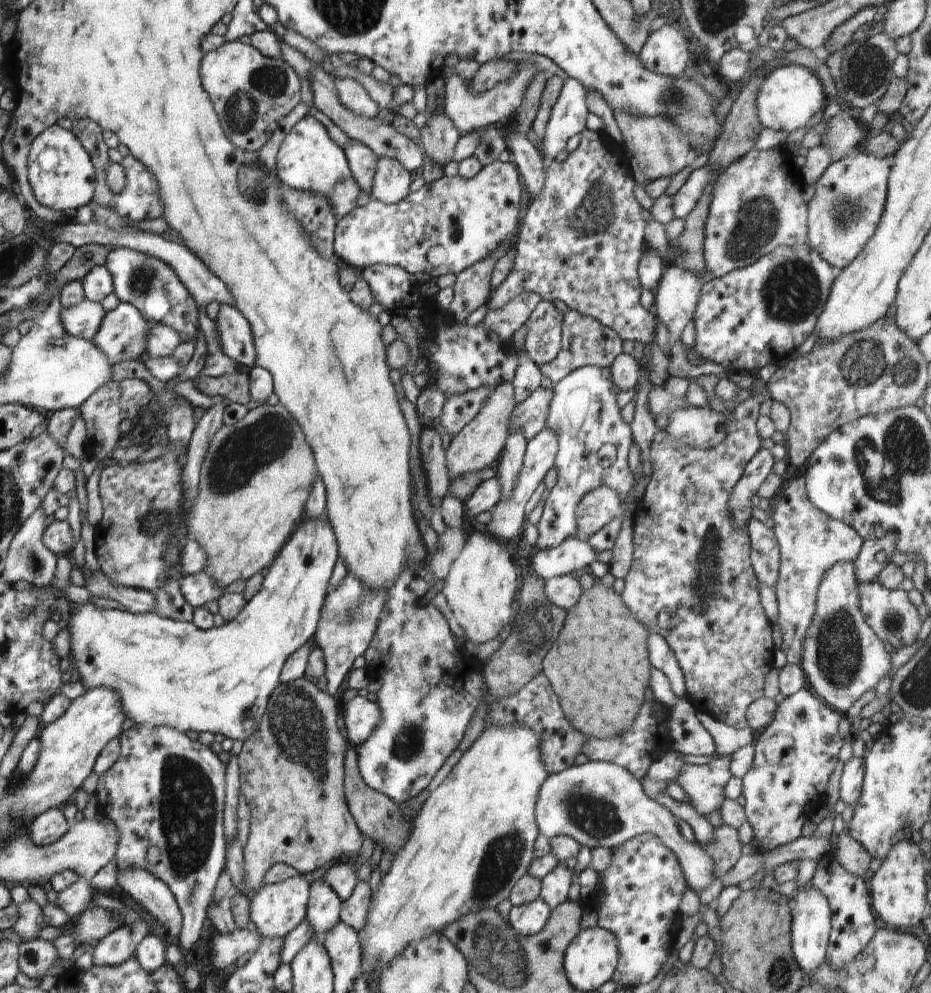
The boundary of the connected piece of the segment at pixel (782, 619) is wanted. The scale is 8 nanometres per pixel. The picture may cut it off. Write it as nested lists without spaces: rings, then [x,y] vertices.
[[[805,475],[792,480],[784,490],[784,496],[776,510],[772,512],[774,520],[773,531],[779,544],[779,577],[775,584],[775,595],[778,601],[779,617],[777,624],[782,631],[781,652],[786,654],[785,662],[791,665],[800,665],[803,653],[803,642],[806,631],[812,622],[816,608],[817,590],[822,582],[825,572],[838,561],[853,563],[859,555],[861,546],[865,541],[850,525],[843,520],[831,517],[818,510],[808,498]]]

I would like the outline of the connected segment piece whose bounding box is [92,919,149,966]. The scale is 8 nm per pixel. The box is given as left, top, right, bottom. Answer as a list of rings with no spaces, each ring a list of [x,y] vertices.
[[[145,920],[124,924],[104,938],[94,950],[93,964],[100,966],[122,965],[135,956],[139,943],[149,935]]]

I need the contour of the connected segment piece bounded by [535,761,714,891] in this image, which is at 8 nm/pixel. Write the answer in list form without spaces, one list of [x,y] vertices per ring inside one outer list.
[[[587,761],[549,774],[538,790],[535,821],[543,837],[550,840],[564,835],[591,849],[602,846],[614,850],[642,833],[651,833],[677,856],[688,887],[700,891],[714,880],[713,863],[700,844],[686,841],[673,814],[651,799],[633,774],[611,762]]]

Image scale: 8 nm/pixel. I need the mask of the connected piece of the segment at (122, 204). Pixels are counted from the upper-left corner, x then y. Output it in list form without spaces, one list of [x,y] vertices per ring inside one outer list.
[[[132,155],[124,157],[121,165],[125,170],[126,184],[123,191],[113,193],[111,209],[130,224],[163,216],[163,200],[153,172]]]

